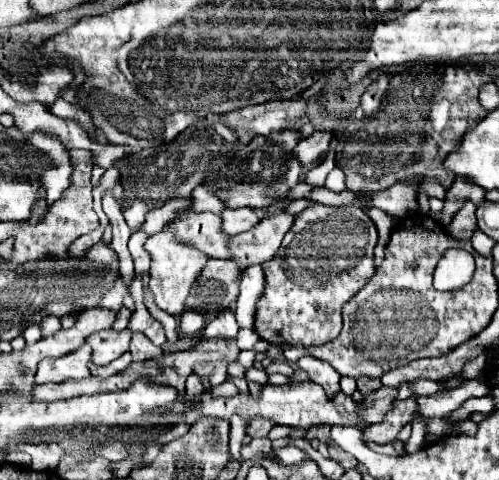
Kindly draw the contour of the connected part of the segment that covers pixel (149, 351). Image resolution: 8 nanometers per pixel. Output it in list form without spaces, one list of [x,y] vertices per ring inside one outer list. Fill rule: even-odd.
[[[134,332],[132,336],[132,344],[130,344],[130,354],[136,362],[142,360],[150,360],[150,358],[158,358],[164,354],[164,350],[156,344],[152,344],[142,332]]]

